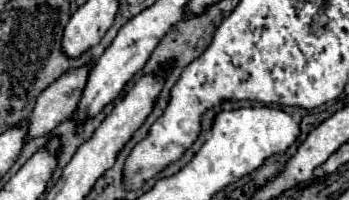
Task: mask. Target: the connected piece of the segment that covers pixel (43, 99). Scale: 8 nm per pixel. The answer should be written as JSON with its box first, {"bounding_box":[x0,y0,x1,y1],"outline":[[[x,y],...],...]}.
{"bounding_box":[27,65,91,139],"outline":[[[91,65],[65,73],[39,95],[33,113],[27,119],[27,139],[49,135],[59,123],[69,119],[81,99]]]}

